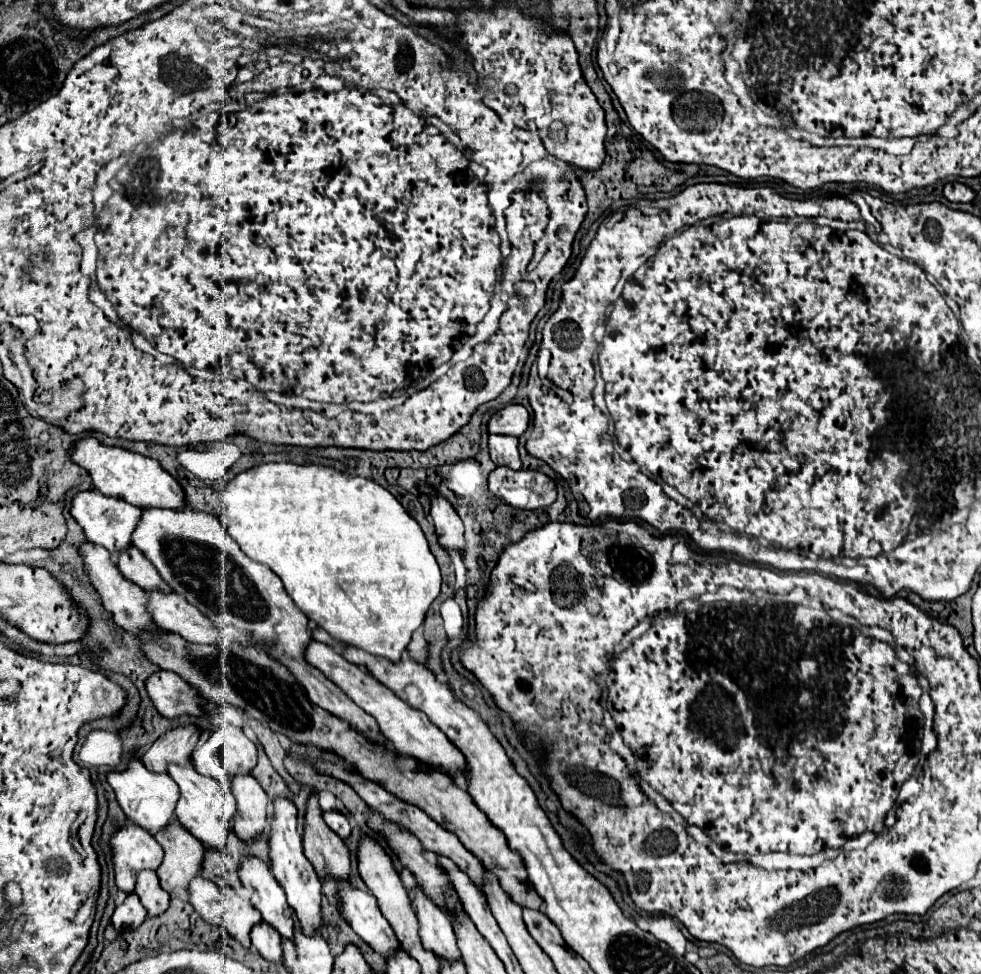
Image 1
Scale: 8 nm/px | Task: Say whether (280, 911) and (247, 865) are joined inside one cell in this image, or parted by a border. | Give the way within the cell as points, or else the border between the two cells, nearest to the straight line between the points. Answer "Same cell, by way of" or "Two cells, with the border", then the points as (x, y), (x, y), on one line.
Same cell, by way of (261, 890)

